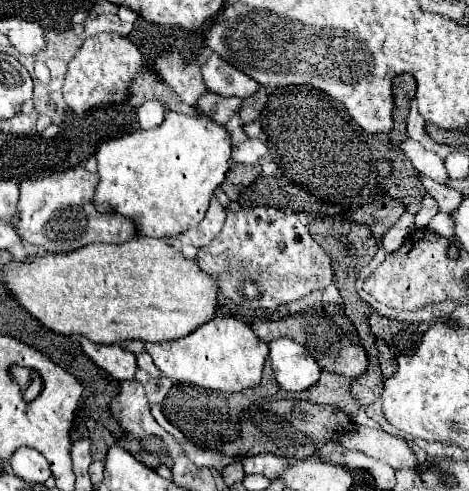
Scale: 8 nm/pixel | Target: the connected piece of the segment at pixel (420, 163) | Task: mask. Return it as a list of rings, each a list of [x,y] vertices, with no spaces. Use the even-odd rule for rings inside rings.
[[[405,139],[399,147],[419,173],[431,177],[437,183],[447,183],[449,181],[449,173],[447,173],[445,165],[443,165],[443,159],[439,155],[427,151],[421,143],[417,143],[413,139]]]

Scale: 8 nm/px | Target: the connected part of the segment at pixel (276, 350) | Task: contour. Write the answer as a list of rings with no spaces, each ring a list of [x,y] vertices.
[[[285,337],[271,341],[269,347],[273,373],[281,389],[291,393],[305,391],[319,381],[321,369],[315,359],[305,351],[305,347]]]

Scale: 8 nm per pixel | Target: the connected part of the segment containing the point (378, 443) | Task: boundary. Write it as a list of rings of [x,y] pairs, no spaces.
[[[357,427],[355,433],[341,433],[339,445],[349,451],[361,451],[371,459],[389,463],[393,469],[415,469],[417,455],[399,435],[389,435],[381,429]]]

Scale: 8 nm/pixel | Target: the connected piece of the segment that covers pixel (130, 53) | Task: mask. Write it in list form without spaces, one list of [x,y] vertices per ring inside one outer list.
[[[101,33],[89,37],[83,41],[83,47],[69,61],[63,99],[77,115],[83,115],[95,105],[125,101],[129,95],[131,79],[141,71],[143,63],[145,57],[139,51],[139,47],[129,39],[129,35],[123,37],[119,33]]]

